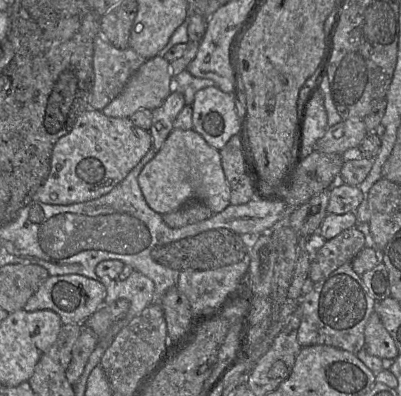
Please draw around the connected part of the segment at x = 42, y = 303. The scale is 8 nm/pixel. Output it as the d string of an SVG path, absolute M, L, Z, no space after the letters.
M79 274L50 276L28 299L25 311L52 310L57 313L62 324L83 324L99 307L106 297L105 286L91 278Z

